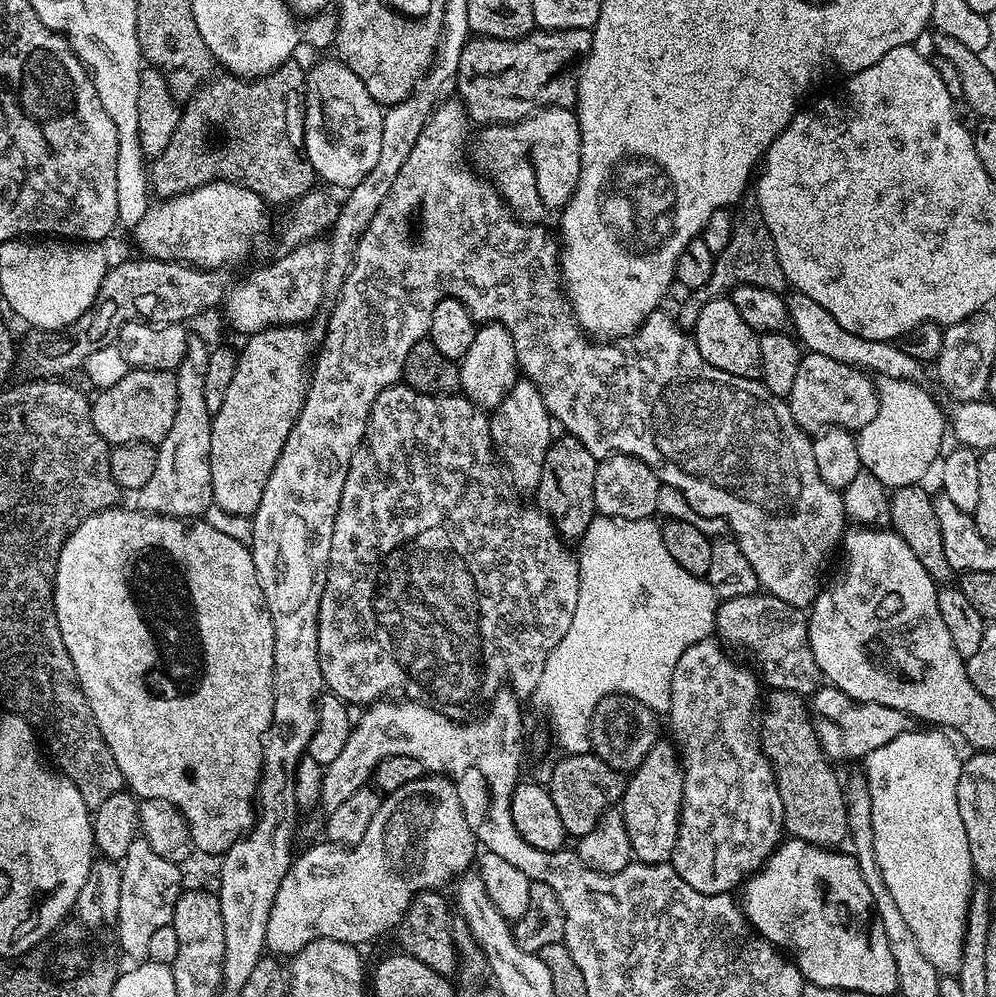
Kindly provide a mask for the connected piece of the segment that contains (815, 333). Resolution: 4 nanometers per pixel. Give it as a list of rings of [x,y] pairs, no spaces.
[[[793,291],[791,295],[787,297],[790,328],[795,339],[808,352],[826,354],[826,358],[834,358],[834,362],[842,362],[846,366],[858,368],[865,374],[875,374],[880,378],[898,378],[913,382],[921,379],[919,377],[922,371],[920,361],[910,358],[910,354],[906,354],[906,350],[902,350],[899,343],[858,338],[858,334],[850,334],[850,330],[842,330],[842,326],[834,322],[834,317],[828,311],[822,310],[818,302],[806,298],[806,294]]]

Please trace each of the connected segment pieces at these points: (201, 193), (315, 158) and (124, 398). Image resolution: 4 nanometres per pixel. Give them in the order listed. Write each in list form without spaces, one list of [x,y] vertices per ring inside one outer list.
[[[214,179],[192,192],[149,203],[146,214],[142,214],[142,222],[138,222],[134,229],[136,244],[140,247],[139,255],[150,260],[171,260],[190,264],[193,268],[205,270],[227,269],[227,264],[236,264],[251,254],[256,239],[268,228],[268,211],[269,205],[256,193],[240,184]]]
[[[339,59],[324,60],[309,67],[304,81],[304,153],[310,166],[321,181],[325,180],[333,189],[347,190],[358,186],[373,166],[378,166],[378,153],[382,151],[382,122],[385,109],[370,98],[366,86],[352,70]]]
[[[132,368],[129,370],[125,377],[120,382],[103,389],[99,393],[100,397],[97,400],[91,401],[92,405],[92,422],[94,424],[94,430],[101,436],[109,446],[115,446],[117,444],[129,444],[131,440],[134,442],[146,442],[147,444],[155,444],[159,446],[166,438],[166,434],[170,434],[170,426],[174,426],[174,414],[178,410],[178,388],[176,386],[176,378],[172,372],[159,372],[158,370],[146,370],[145,368]]]

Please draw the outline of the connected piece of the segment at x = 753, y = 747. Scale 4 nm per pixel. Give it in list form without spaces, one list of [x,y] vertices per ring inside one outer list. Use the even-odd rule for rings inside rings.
[[[709,638],[699,640],[686,650],[686,654],[682,654],[682,658],[678,658],[666,713],[667,719],[672,719],[672,732],[676,735],[674,743],[684,773],[684,802],[680,806],[678,842],[670,863],[686,886],[694,886],[694,890],[711,896],[735,893],[735,888],[737,891],[767,862],[786,836],[782,799],[779,798],[775,774],[758,739],[761,681],[751,667],[748,669],[735,664],[723,650],[715,639]]]

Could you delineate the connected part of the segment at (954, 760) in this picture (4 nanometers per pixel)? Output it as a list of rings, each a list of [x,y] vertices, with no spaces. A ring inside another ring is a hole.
[[[913,730],[898,734],[894,742],[878,746],[863,761],[863,775],[868,778],[868,793],[873,814],[874,854],[886,887],[906,918],[918,949],[940,974],[959,973],[964,953],[966,914],[974,887],[974,873],[970,858],[970,842],[966,842],[966,826],[958,814],[958,778],[962,756],[940,730]]]

